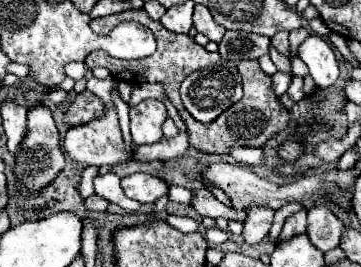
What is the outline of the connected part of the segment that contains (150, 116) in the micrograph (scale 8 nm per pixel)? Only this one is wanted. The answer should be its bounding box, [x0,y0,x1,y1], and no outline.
[129,98,167,144]

